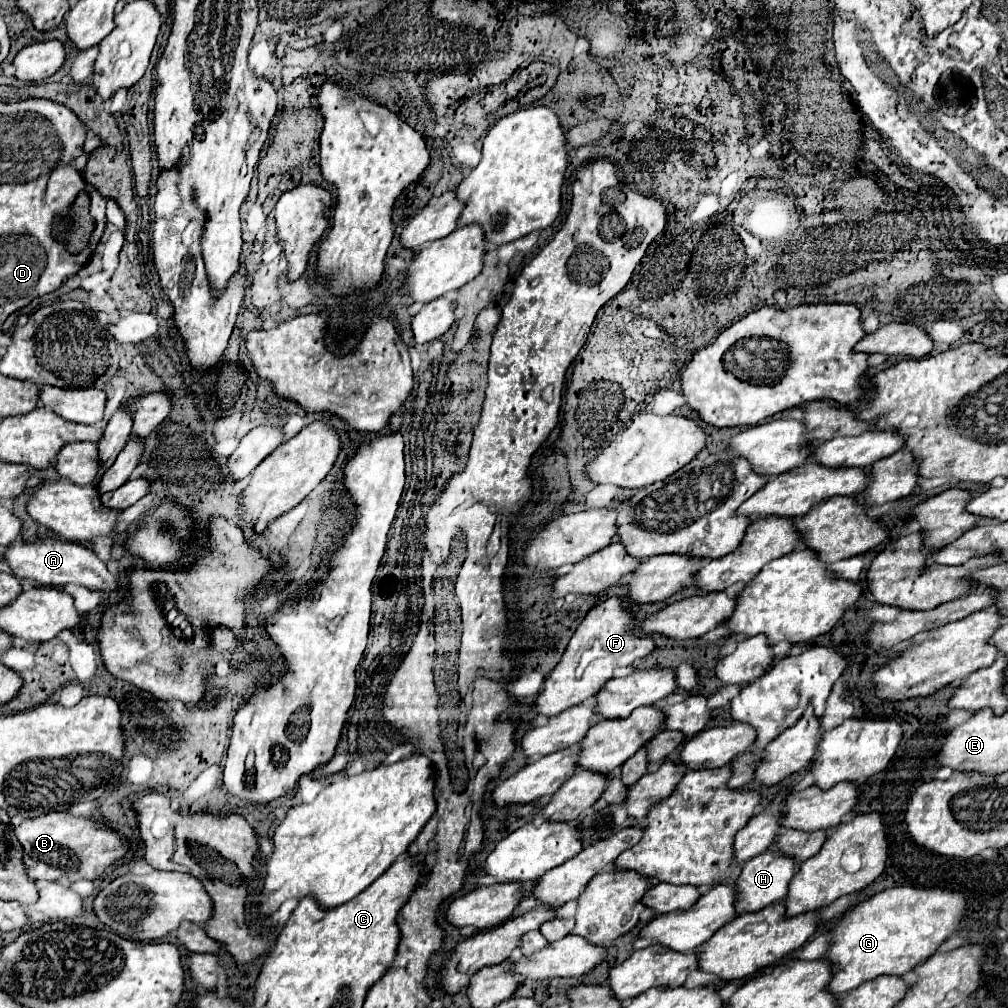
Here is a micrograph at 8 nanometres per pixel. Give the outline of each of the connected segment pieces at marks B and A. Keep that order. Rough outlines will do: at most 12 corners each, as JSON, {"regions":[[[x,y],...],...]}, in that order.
{"regions":[[[50,812],[14,834],[30,880],[96,880],[126,854],[92,818]],[[56,538],[14,542],[4,562],[42,586],[118,590],[86,546]]]}

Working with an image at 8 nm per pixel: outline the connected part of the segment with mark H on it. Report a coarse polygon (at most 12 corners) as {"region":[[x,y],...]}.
{"region":[[766,850],[734,882],[736,914],[786,896],[796,862]]}

